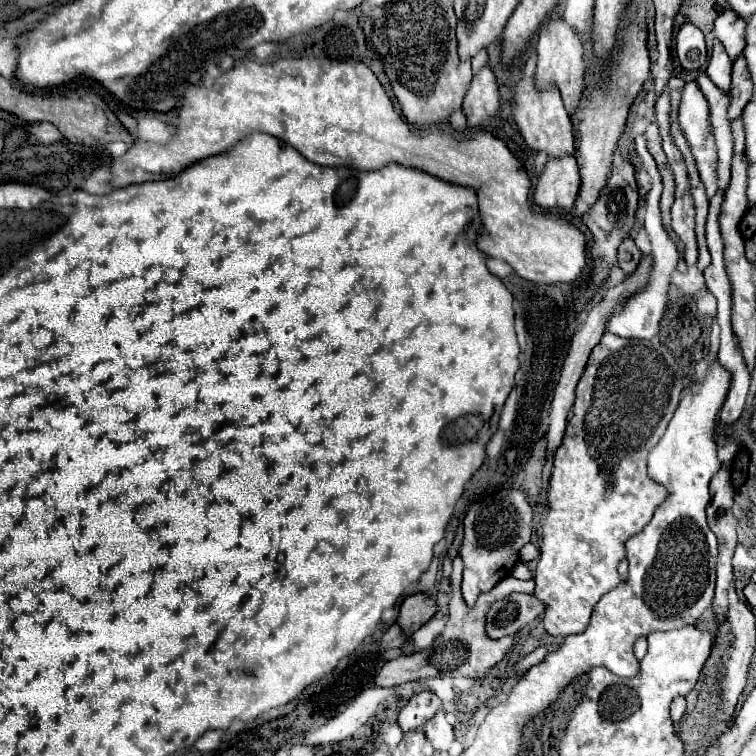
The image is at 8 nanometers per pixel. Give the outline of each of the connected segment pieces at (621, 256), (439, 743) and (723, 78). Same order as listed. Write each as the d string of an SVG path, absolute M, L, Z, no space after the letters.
M626 237L618 247L618 265L624 269L626 275L630 275L632 271L636 271L640 259L642 251L636 247L636 243L630 237Z
M438 711L432 719L428 719L428 723L424 723L424 733L434 743L436 751L448 751L454 741L454 729L446 721L444 711Z
M714 41L714 53L710 57L708 69L706 69L708 77L714 81L714 85L720 91L728 91L730 89L730 73L732 73L732 61L726 55L724 47L720 41Z

